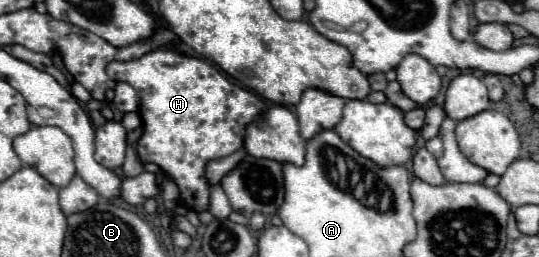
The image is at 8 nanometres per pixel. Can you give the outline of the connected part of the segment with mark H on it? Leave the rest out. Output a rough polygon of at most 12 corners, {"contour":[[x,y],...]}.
{"contour":[[153,50],[107,74],[141,100],[143,162],[207,210],[205,164],[265,108],[215,64]]}

